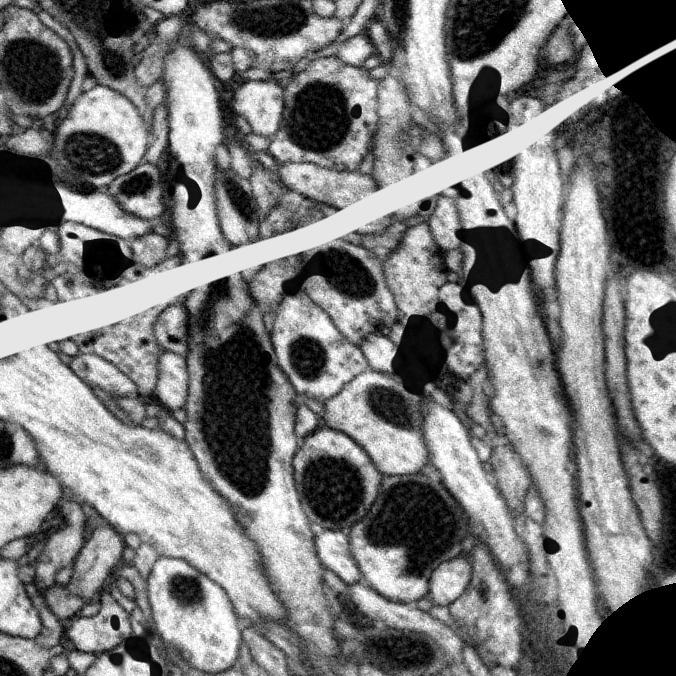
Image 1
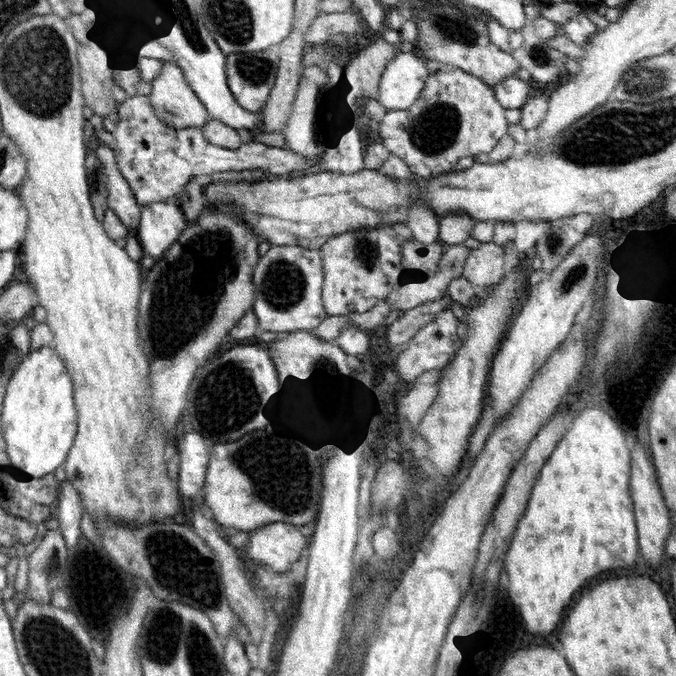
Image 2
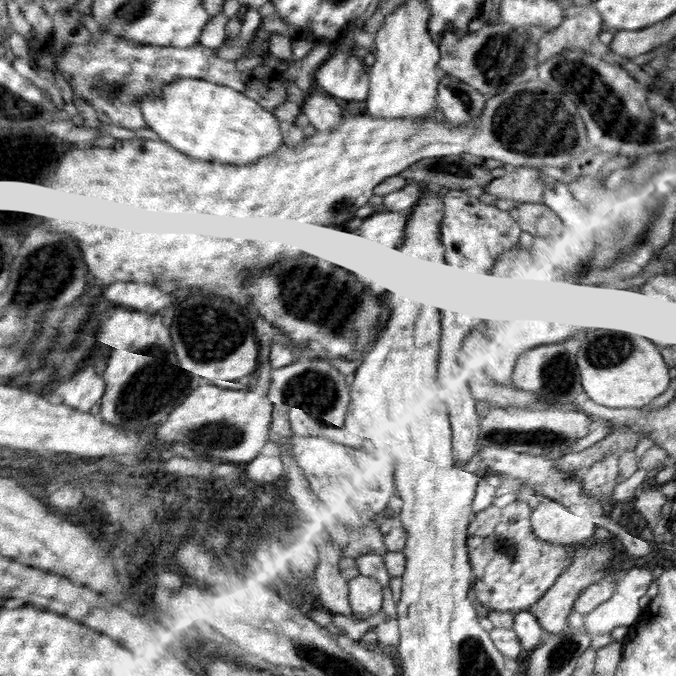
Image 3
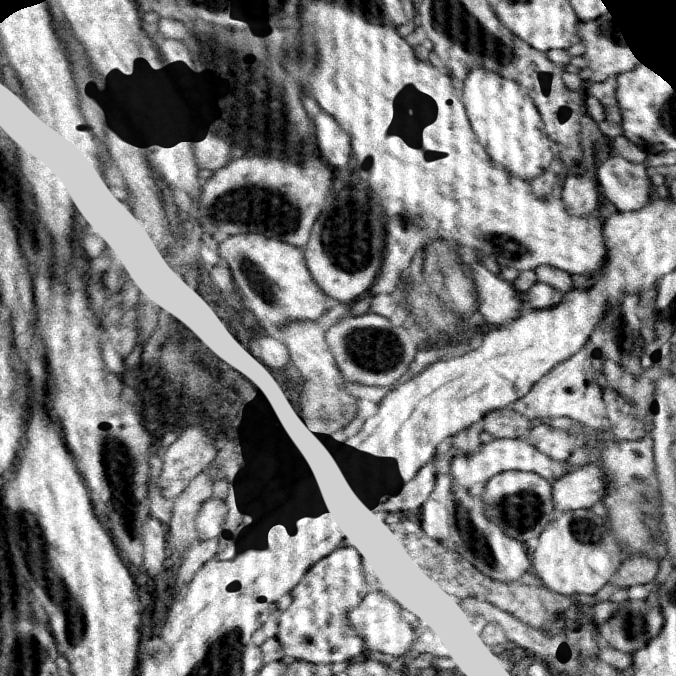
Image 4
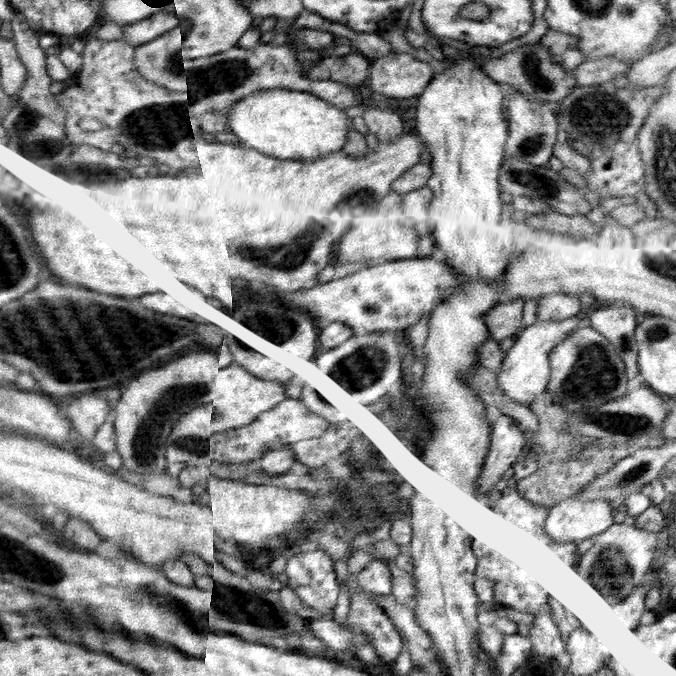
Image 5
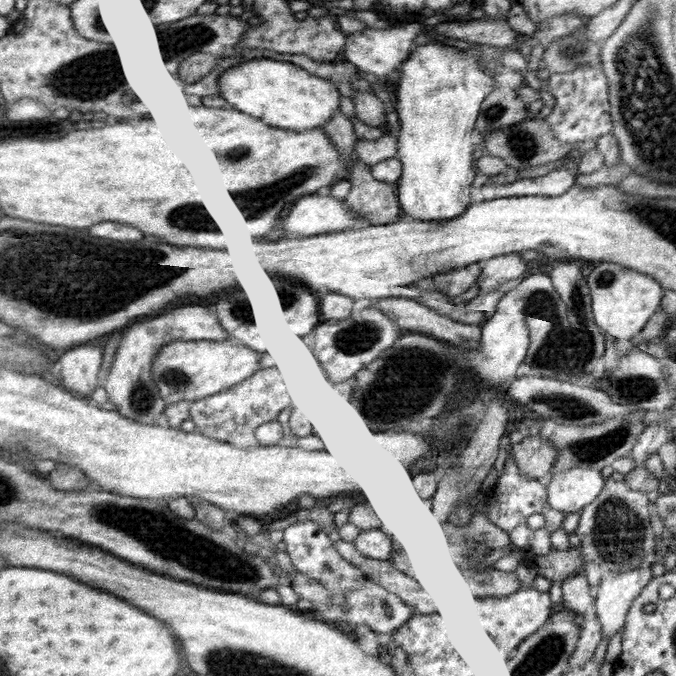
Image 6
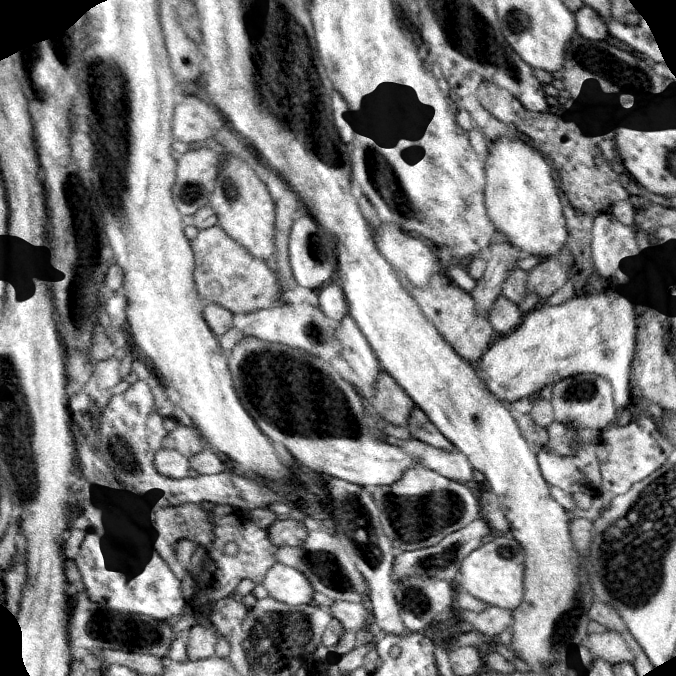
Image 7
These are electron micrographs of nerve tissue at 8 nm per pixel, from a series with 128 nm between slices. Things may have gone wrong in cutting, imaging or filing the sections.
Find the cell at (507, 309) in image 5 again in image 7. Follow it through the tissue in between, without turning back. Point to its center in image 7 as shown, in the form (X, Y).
(420, 428)

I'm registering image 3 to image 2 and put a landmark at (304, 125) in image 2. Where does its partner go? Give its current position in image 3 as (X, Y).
(501, 417)

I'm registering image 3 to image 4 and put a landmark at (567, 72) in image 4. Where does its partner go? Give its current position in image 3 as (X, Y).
(222, 42)

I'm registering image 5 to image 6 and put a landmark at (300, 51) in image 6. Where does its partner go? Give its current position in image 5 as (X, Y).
(328, 86)

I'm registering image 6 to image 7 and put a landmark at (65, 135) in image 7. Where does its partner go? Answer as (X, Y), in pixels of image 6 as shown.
(40, 496)

